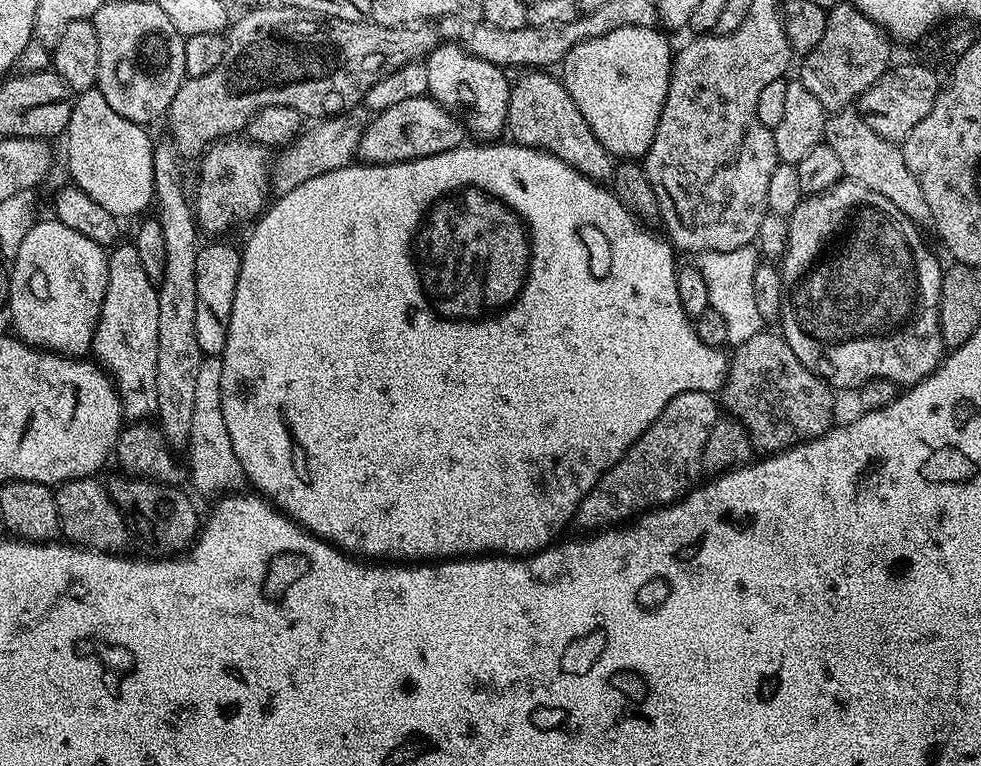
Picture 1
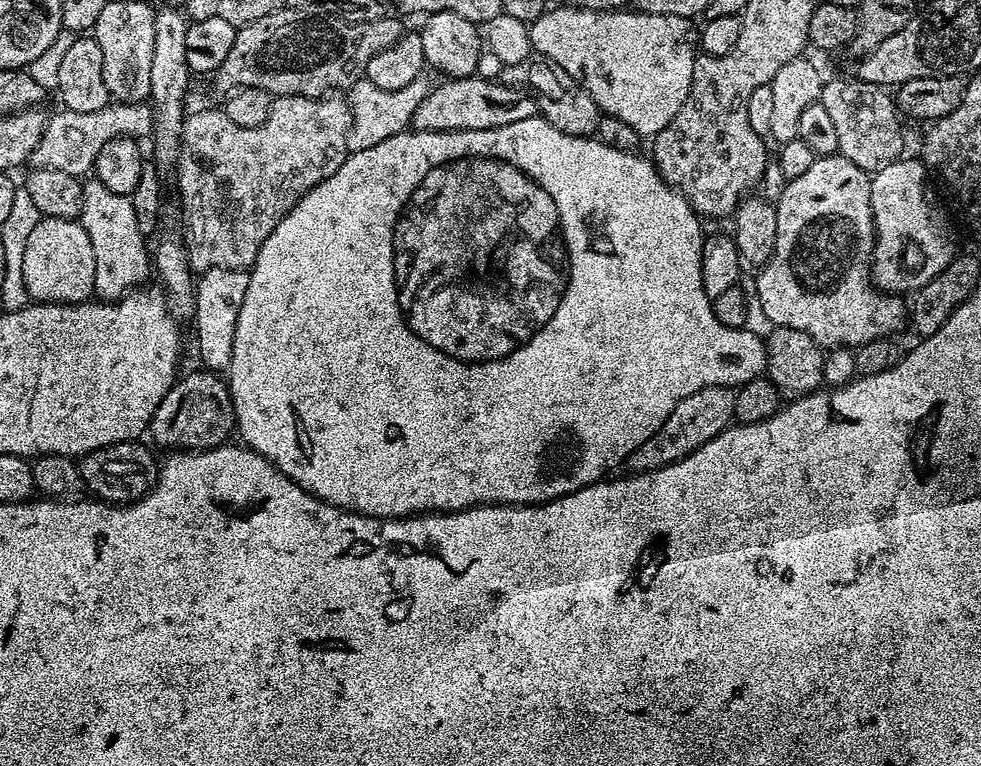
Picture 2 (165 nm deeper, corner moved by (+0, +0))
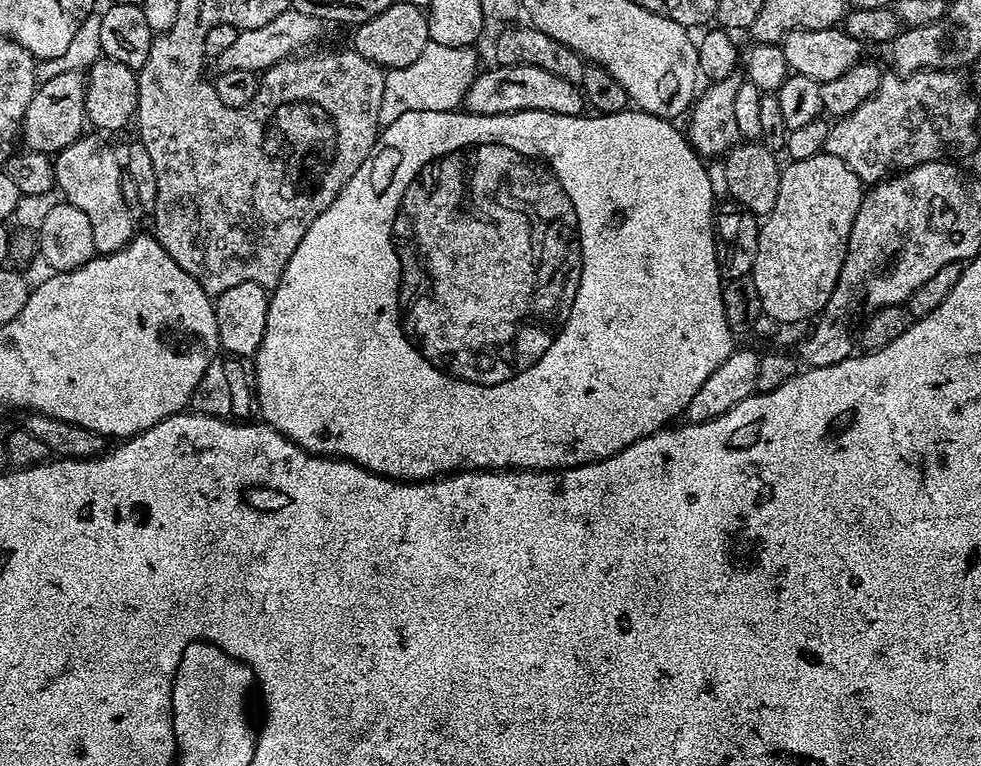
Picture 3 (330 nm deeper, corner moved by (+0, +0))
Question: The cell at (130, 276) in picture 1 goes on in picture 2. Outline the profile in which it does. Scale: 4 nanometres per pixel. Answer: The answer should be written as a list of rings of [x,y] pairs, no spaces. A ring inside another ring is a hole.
[[[97,178],[89,179],[82,190],[82,210],[78,219],[90,237],[90,246],[94,246],[95,295],[101,301],[118,300],[147,281],[144,279],[154,268],[150,244],[148,248],[149,241],[142,230],[138,230],[138,217],[128,196],[108,190]]]

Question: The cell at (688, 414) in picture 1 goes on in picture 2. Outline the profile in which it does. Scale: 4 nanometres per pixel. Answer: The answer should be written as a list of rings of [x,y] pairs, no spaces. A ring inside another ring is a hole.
[[[706,386],[698,390],[698,394],[690,394],[690,398],[682,398],[674,410],[670,410],[670,418],[658,426],[654,438],[646,438],[638,450],[634,450],[628,455],[626,464],[633,473],[653,472],[667,464],[678,462],[686,458],[698,446],[706,446],[710,438],[714,438],[729,427],[734,420],[734,402],[736,401],[735,391],[722,386]]]

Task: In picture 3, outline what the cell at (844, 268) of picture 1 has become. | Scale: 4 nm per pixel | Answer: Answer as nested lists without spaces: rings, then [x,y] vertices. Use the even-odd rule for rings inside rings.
[[[826,151],[819,152],[814,158],[793,160],[783,165],[778,182],[778,202],[774,202],[774,210],[763,217],[760,224],[758,254],[750,273],[758,290],[763,315],[774,318],[777,325],[784,326],[796,324],[799,320],[811,321],[817,314],[823,313],[838,282],[844,255],[848,253],[850,230],[865,191],[858,174],[854,174],[854,170],[850,170],[842,158],[834,158]]]

